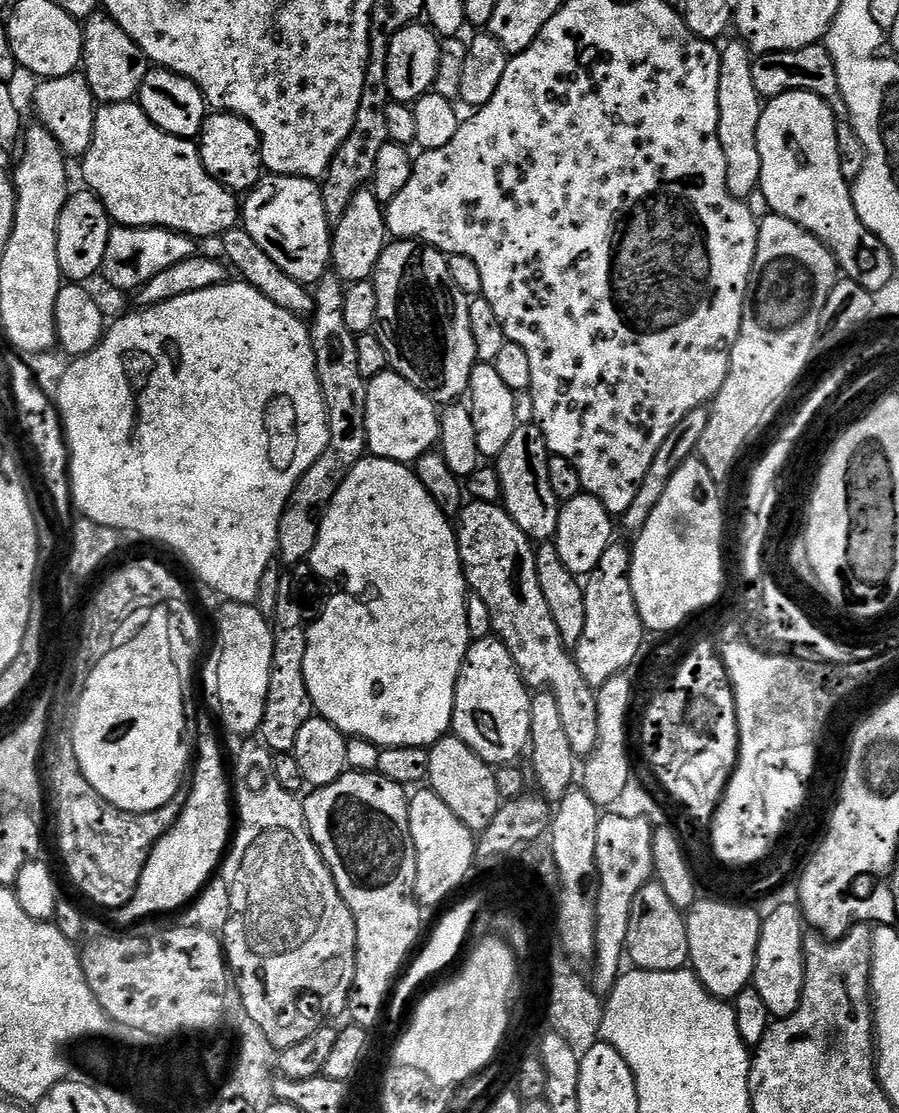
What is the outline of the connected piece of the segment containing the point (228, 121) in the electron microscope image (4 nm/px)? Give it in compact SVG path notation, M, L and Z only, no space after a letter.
M217 111L205 115L204 124L200 127L198 147L206 170L223 188L229 188L234 194L247 194L260 183L260 135L254 126L250 126L250 122L240 116Z

